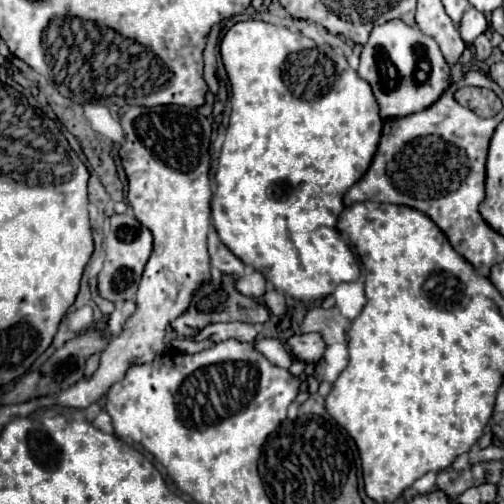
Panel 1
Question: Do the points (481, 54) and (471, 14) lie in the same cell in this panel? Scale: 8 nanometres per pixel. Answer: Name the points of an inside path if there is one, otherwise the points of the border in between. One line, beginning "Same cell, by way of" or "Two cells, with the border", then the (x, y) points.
Two cells, with the border (470, 46), (481, 34), (489, 34)

